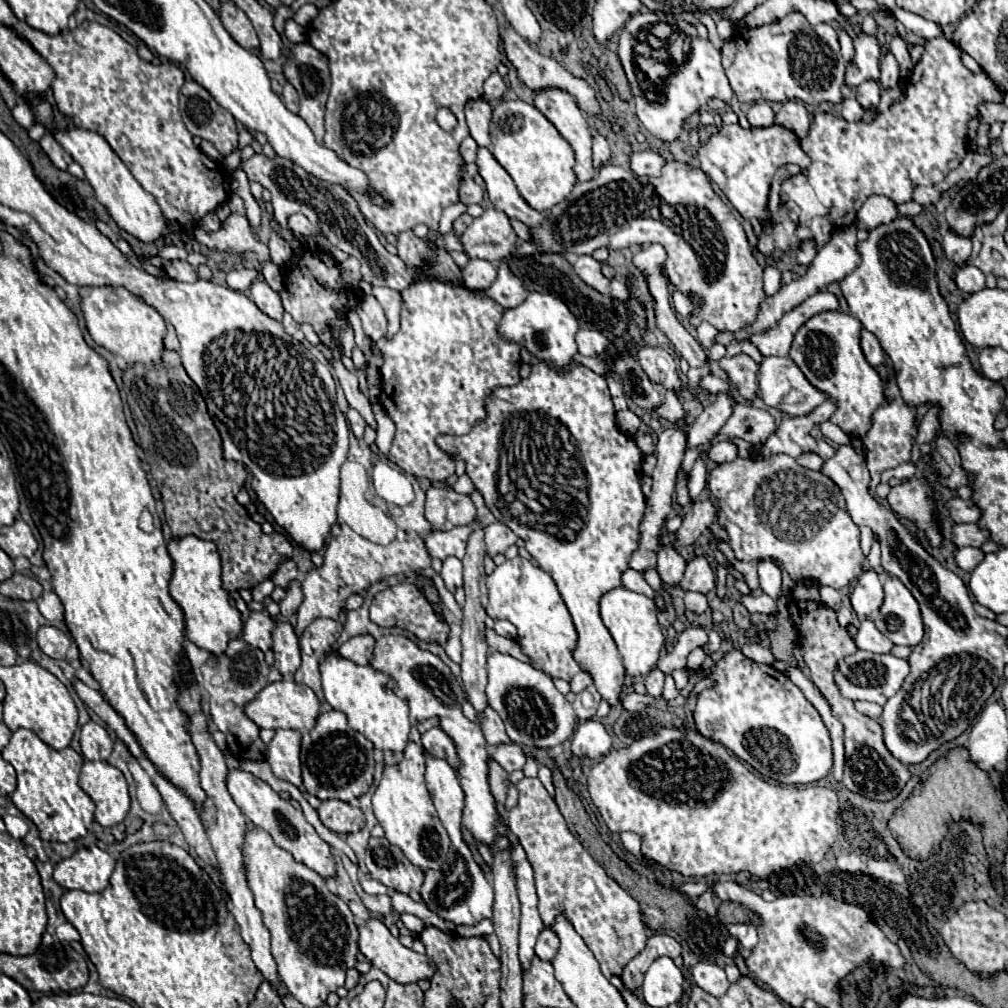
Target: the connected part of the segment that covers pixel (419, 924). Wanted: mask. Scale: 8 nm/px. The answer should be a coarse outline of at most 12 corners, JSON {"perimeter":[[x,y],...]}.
{"perimeter":[[404,913],[400,918],[404,926],[415,934],[425,928],[417,916]]}

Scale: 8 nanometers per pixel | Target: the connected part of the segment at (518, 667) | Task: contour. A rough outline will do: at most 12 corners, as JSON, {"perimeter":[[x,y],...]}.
{"perimeter":[[487,657],[489,707],[511,741],[551,749],[577,715],[545,673]]}

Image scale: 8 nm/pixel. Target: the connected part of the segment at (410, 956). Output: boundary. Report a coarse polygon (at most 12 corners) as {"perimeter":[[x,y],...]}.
{"perimeter":[[379,919],[359,927],[359,951],[401,985],[431,979],[431,957],[407,949]]}

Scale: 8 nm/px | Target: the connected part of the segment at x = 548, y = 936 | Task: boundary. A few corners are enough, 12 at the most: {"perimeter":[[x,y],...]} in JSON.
{"perimeter":[[543,929],[537,937],[535,955],[551,961],[557,953],[557,935]]}

